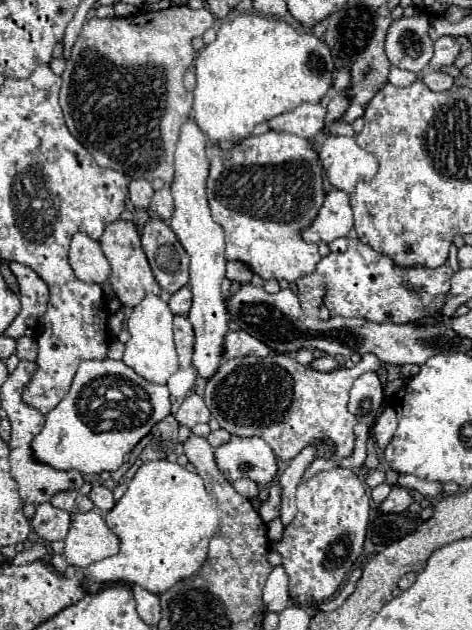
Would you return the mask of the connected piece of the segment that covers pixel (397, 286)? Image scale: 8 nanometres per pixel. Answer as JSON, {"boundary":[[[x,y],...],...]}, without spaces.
{"boundary":[[[359,238],[349,240],[349,248],[343,254],[329,254],[321,258],[317,270],[297,280],[299,298],[307,298],[309,306],[327,306],[331,316],[359,316],[369,322],[415,322],[421,316],[437,314],[443,306],[443,298],[449,292],[449,280],[453,270],[449,264],[439,268],[397,268],[389,260],[363,244]]]}

